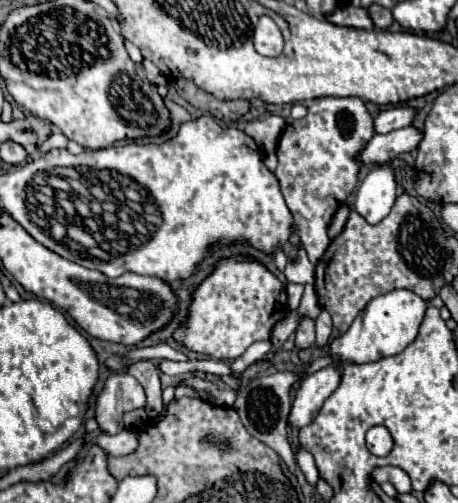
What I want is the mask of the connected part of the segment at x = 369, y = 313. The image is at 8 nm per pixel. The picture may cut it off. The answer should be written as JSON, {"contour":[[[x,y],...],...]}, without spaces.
{"contour":[[[395,289],[385,295],[379,295],[367,303],[367,307],[349,327],[349,331],[345,335],[339,335],[331,343],[331,353],[341,363],[347,363],[347,361],[349,363],[371,363],[381,357],[397,355],[417,337],[417,329],[425,317],[425,311],[427,311],[427,301],[423,301],[413,291]]]}

